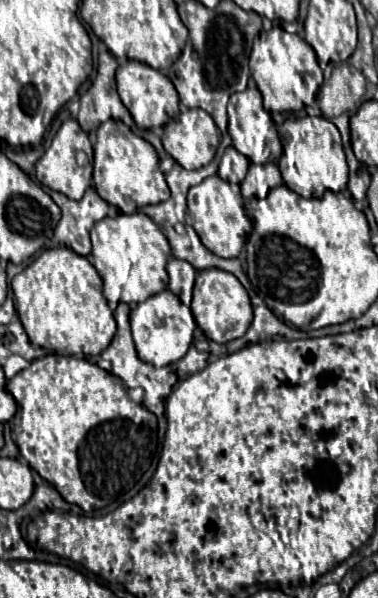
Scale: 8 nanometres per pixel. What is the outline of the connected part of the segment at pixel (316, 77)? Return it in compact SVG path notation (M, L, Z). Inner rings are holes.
M278 25L270 31L262 31L254 39L250 53L250 75L264 97L266 111L300 111L302 107L314 103L322 85L322 69L318 67L314 49L304 39L286 33Z

